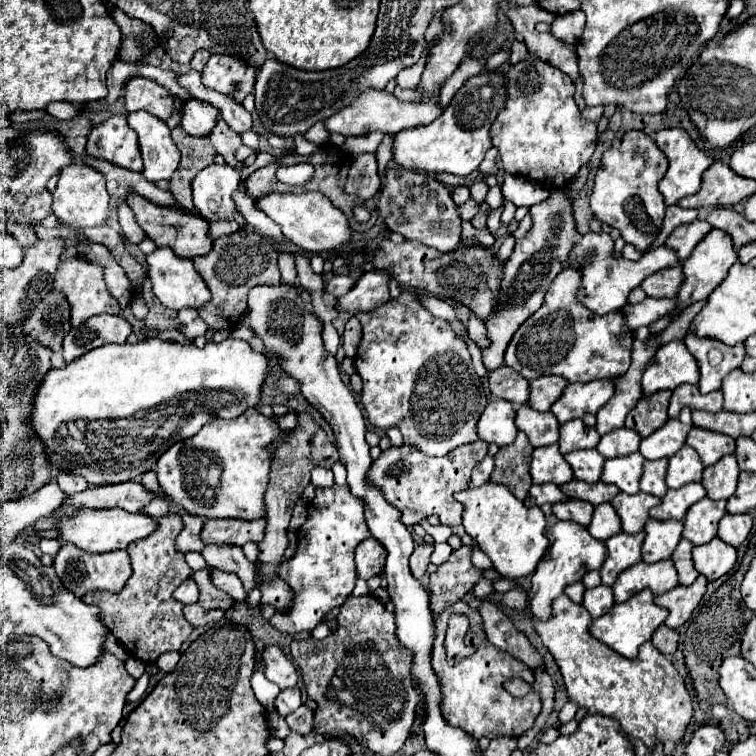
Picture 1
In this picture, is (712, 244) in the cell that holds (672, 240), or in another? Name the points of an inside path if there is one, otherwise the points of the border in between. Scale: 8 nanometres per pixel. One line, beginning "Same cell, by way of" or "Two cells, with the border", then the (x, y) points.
Two cells, with the border (681, 263), (688, 259), (689, 255), (692, 255), (693, 249), (709, 234), (712, 228)

